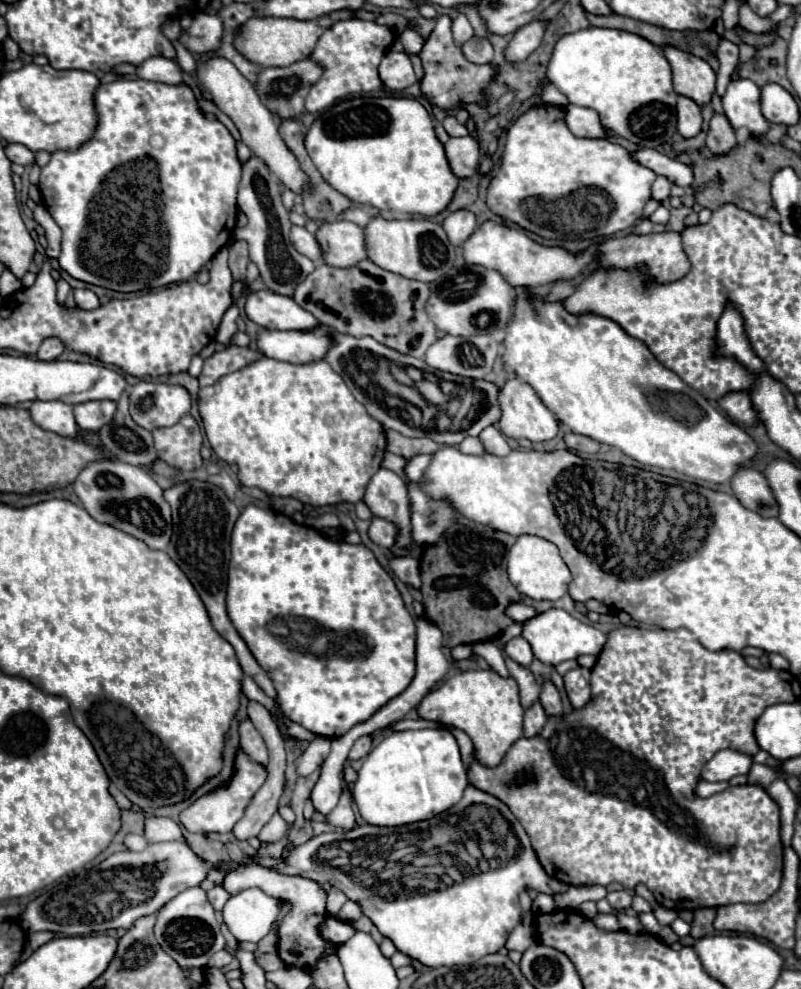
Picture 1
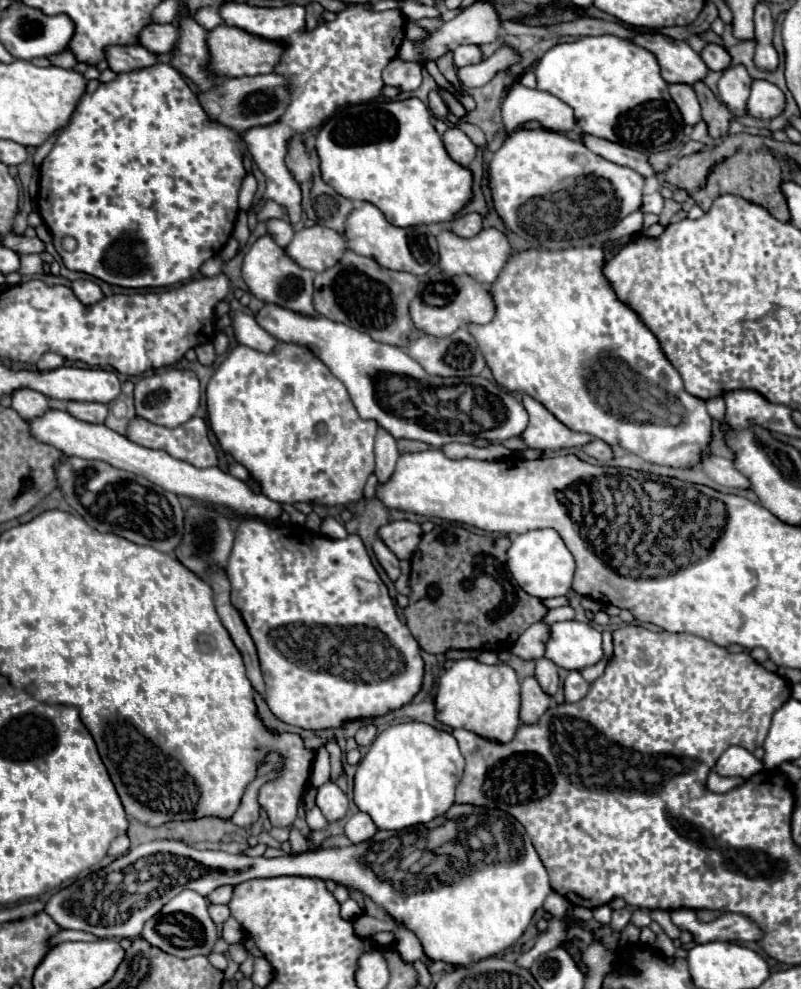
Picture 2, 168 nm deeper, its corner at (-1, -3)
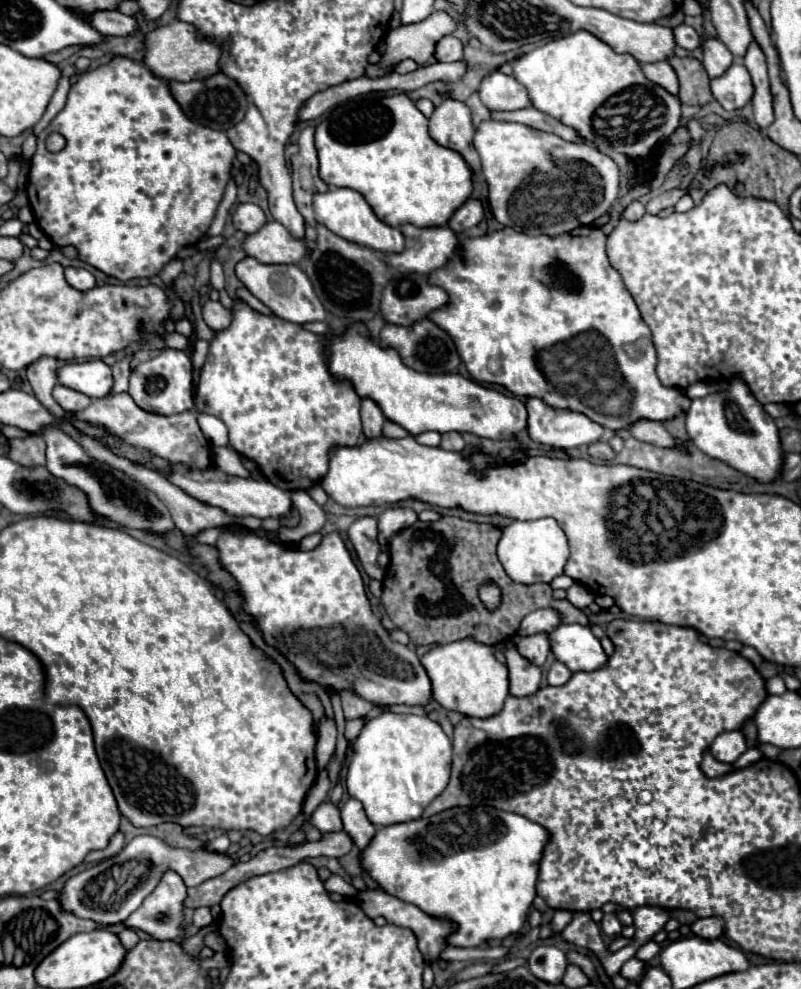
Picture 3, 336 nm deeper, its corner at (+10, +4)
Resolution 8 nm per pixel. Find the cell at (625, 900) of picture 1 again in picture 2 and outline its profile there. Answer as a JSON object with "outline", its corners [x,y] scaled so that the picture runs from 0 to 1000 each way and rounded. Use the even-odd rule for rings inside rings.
{"outline":[[[784,917],[764,921],[764,931],[762,931],[762,935],[764,935],[769,941],[774,941],[784,931],[787,931],[787,919],[784,919]]]}

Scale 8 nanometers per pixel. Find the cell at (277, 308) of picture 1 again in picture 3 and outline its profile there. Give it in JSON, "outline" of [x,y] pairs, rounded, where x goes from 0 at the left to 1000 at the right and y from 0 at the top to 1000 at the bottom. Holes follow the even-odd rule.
{"outline":[[[446,334],[431,340],[411,338],[411,374],[423,384],[438,384],[451,402],[468,404],[481,423],[503,431],[521,441],[533,435],[588,437],[613,445],[640,445],[658,431],[655,406],[643,400],[630,400],[615,392],[605,392],[593,384],[573,378],[528,378],[508,372],[491,352],[476,352],[468,344],[448,340]]]}

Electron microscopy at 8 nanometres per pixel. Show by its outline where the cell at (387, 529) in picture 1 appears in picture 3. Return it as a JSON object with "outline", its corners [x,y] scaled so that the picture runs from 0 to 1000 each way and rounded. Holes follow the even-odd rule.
{"outline":[[[486,514],[473,522],[473,548],[476,554],[483,556],[486,546],[503,534],[521,528],[521,518],[516,514]]]}

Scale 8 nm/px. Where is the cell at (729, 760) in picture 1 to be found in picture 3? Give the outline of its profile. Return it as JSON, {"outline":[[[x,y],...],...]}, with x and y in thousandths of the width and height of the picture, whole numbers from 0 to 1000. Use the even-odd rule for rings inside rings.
{"outline":[[[913,738],[913,740],[898,742],[885,756],[885,760],[898,770],[908,770],[908,772],[915,772],[930,758],[933,758],[933,750],[930,750],[930,744],[925,738]]]}

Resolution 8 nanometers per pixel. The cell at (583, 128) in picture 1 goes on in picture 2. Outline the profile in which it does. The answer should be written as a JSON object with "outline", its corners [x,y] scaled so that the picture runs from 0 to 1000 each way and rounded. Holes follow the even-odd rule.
{"outline":[[[642,84],[627,106],[627,122],[632,132],[642,132],[644,126],[652,126],[657,122],[672,122],[677,128],[687,132],[714,132],[719,130],[717,112],[697,102],[692,96],[659,90],[652,84]]]}

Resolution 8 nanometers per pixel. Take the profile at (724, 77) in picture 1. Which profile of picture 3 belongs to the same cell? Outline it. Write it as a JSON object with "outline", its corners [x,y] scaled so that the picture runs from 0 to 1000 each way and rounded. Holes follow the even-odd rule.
{"outline":[[[850,24],[840,28],[840,36],[843,36],[843,44],[848,44],[855,51],[868,51],[873,47],[873,34],[863,26]]]}

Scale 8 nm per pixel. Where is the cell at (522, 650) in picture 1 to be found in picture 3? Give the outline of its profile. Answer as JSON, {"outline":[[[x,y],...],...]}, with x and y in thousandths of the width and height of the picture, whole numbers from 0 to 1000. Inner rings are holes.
{"outline":[[[675,615],[675,617],[668,617],[668,619],[663,619],[660,623],[653,625],[645,641],[648,643],[663,643],[663,641],[670,641],[670,639],[688,639],[698,631],[700,631],[700,625],[698,625],[695,617]]]}

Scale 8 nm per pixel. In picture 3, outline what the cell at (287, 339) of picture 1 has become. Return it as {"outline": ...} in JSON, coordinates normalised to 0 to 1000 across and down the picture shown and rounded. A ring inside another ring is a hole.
{"outline":[[[258,303],[253,307],[253,324],[261,332],[266,332],[268,336],[273,334],[281,334],[286,328],[288,328],[288,313],[278,311],[276,305],[266,305],[266,303]]]}

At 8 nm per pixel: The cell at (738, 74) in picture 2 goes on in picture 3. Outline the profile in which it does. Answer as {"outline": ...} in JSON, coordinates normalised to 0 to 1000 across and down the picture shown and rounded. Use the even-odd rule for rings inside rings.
{"outline":[[[898,38],[880,40],[875,49],[878,49],[878,67],[885,79],[900,77],[915,65],[915,55],[908,51],[908,47]]]}

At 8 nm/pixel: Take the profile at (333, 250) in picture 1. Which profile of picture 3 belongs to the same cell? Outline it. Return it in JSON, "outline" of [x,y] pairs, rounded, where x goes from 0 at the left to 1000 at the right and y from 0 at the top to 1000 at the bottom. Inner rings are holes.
{"outline":[[[333,224],[301,245],[308,259],[328,267],[368,267],[383,255],[381,243],[368,243],[348,224]]]}

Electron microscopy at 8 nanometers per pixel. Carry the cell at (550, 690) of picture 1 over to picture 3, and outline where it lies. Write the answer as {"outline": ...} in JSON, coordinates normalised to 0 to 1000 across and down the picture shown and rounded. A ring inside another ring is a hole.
{"outline":[[[663,641],[663,643],[640,643],[640,649],[645,651],[645,659],[663,667],[668,673],[678,673],[683,661],[685,661],[685,641]]]}

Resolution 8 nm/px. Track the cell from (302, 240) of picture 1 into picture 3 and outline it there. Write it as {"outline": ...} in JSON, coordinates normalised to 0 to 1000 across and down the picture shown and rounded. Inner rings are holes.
{"outline":[[[298,206],[291,216],[291,229],[306,237],[313,237],[323,233],[331,226],[331,216],[318,206]]]}

